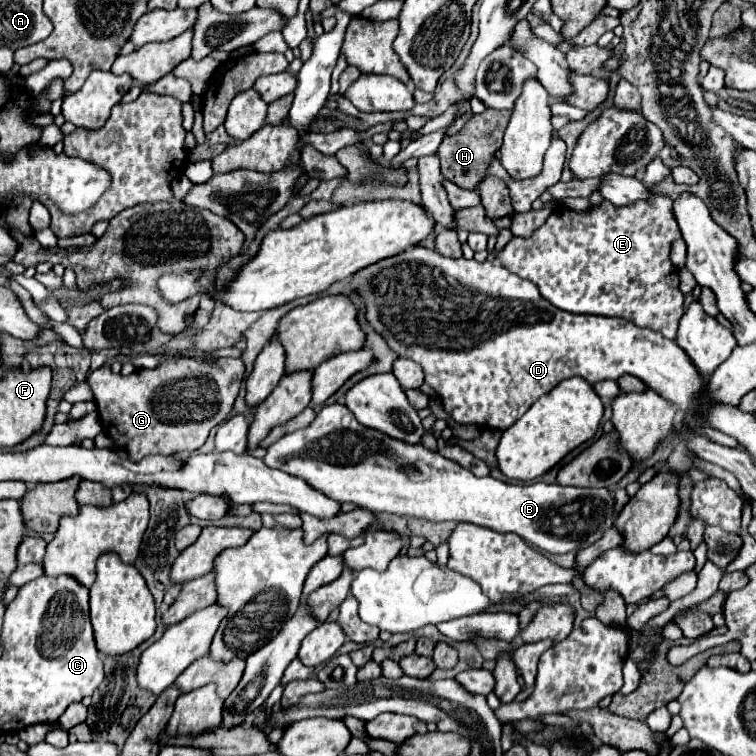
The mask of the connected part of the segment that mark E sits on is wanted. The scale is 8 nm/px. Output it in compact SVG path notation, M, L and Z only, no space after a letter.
M649 192L649 198L647 200L637 200L629 206L615 206L611 204L609 200L603 200L599 206L591 206L583 212L577 212L577 210L571 210L571 208L565 208L565 206L559 206L553 210L553 214L547 218L547 222L537 228L529 238L521 238L521 236L513 236L507 246L503 250L499 250L495 254L495 260L505 266L509 272L525 278L525 280L531 280L533 284L537 284L541 296L545 300L549 300L553 306L565 310L565 312L573 312L573 314L597 314L597 316L617 316L617 318L625 318L625 320L631 320L633 324L637 326L643 326L643 328L649 328L649 330L655 330L655 332L661 332L665 338L671 338L675 340L677 338L677 330L679 330L679 318L683 314L683 308L685 308L685 300L683 300L683 294L679 290L679 270L673 266L669 254L671 254L671 246L675 240L681 238L681 230L677 226L677 220L673 216L673 200L667 196L667 194L659 194L659 192Z

